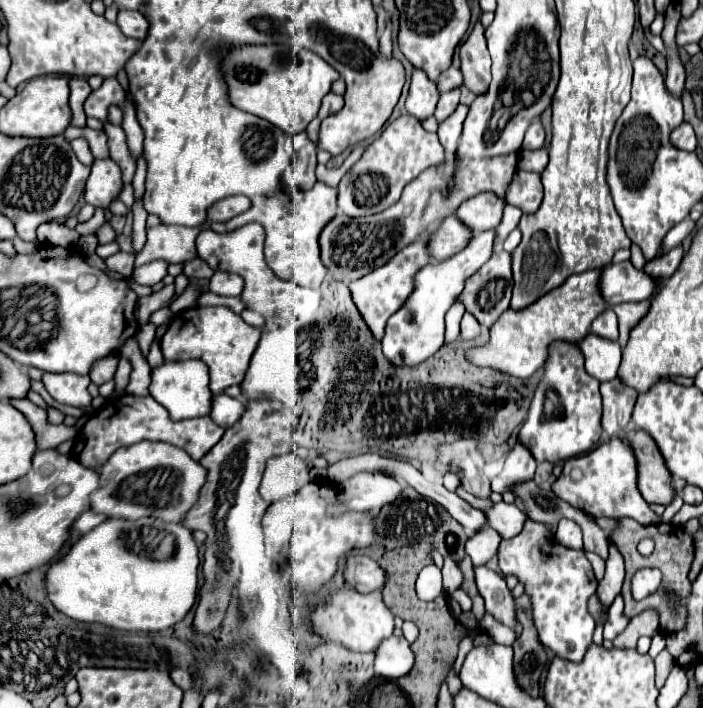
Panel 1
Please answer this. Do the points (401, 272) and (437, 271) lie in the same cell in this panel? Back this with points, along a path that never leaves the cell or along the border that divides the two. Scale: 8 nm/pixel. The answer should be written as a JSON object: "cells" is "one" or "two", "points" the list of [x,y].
{"cells":"two","points":[[396,312],[406,305],[410,296],[414,293],[416,289],[415,277],[417,277],[418,272],[423,270],[424,266],[429,266],[433,261]]}

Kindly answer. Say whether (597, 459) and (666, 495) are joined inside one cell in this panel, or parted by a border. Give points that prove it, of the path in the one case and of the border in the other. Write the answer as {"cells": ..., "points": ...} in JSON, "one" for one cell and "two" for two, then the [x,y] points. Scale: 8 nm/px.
{"cells":"two","points":[[624,435],[628,442],[633,445],[634,452],[637,454],[639,470],[638,488],[641,490],[646,502],[650,505]]}

